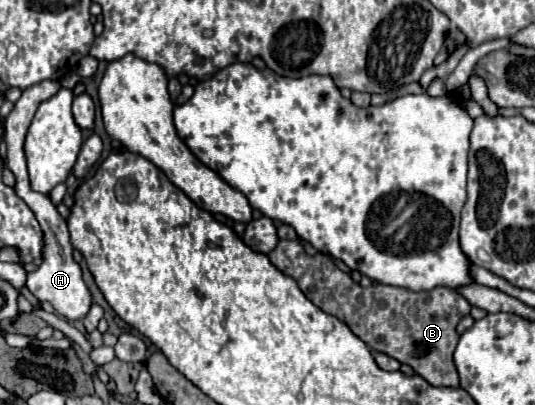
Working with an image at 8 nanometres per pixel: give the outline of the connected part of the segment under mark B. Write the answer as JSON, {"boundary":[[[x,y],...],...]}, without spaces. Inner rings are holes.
{"boundary":[[[279,240],[269,252],[269,260],[287,276],[291,276],[301,292],[323,312],[343,320],[351,332],[371,350],[383,352],[401,364],[411,366],[421,378],[433,386],[459,386],[459,374],[453,362],[459,334],[455,326],[469,314],[471,304],[465,296],[451,288],[435,288],[427,292],[409,292],[405,288],[371,284],[361,288],[349,274],[341,272],[325,254],[309,256],[299,240]],[[399,302],[399,316],[397,316]]]}

